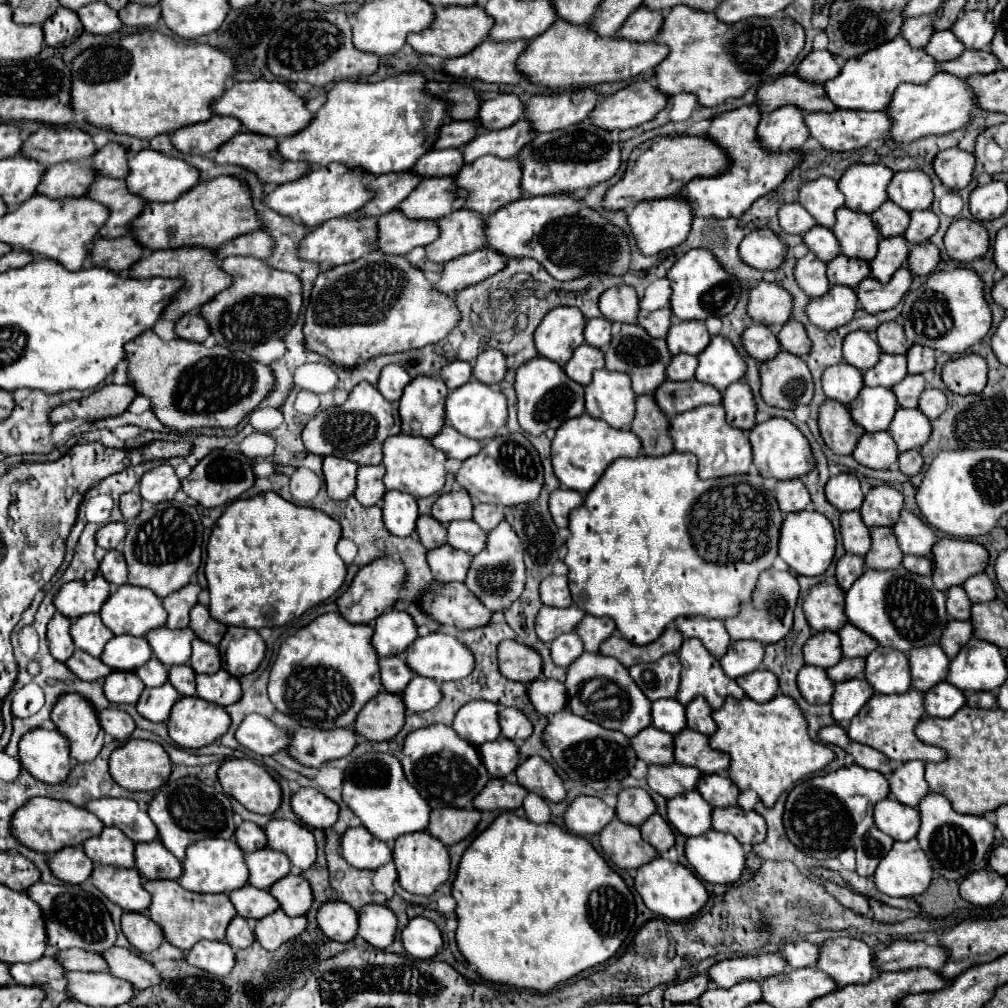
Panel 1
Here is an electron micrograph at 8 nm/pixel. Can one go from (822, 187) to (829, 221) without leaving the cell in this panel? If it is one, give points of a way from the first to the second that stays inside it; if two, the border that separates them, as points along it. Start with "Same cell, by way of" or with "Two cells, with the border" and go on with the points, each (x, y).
Same cell, by way of (824, 216)

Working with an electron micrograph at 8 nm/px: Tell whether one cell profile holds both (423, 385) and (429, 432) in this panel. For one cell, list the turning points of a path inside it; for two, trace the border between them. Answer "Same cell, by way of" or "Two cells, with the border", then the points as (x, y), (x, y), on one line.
Same cell, by way of (417, 387), (422, 409)

